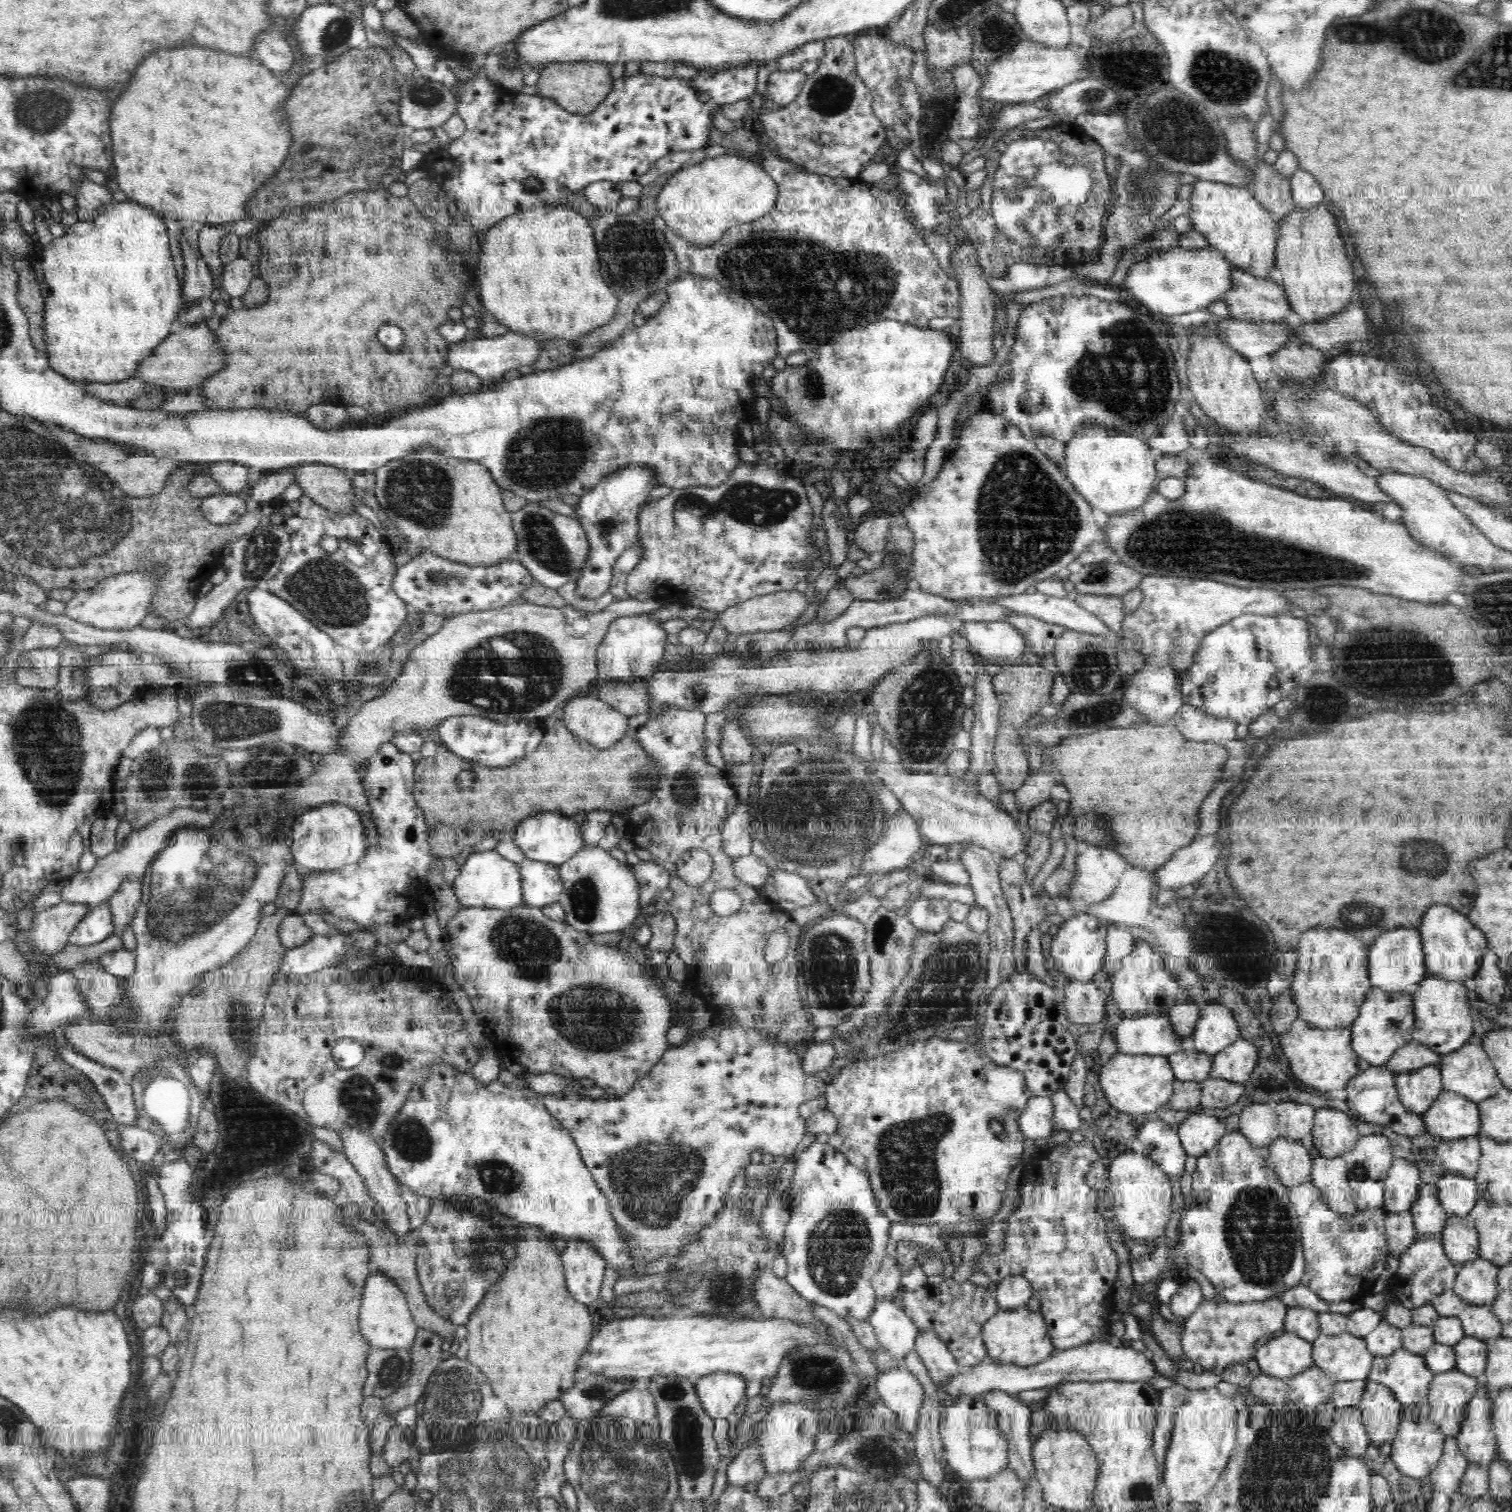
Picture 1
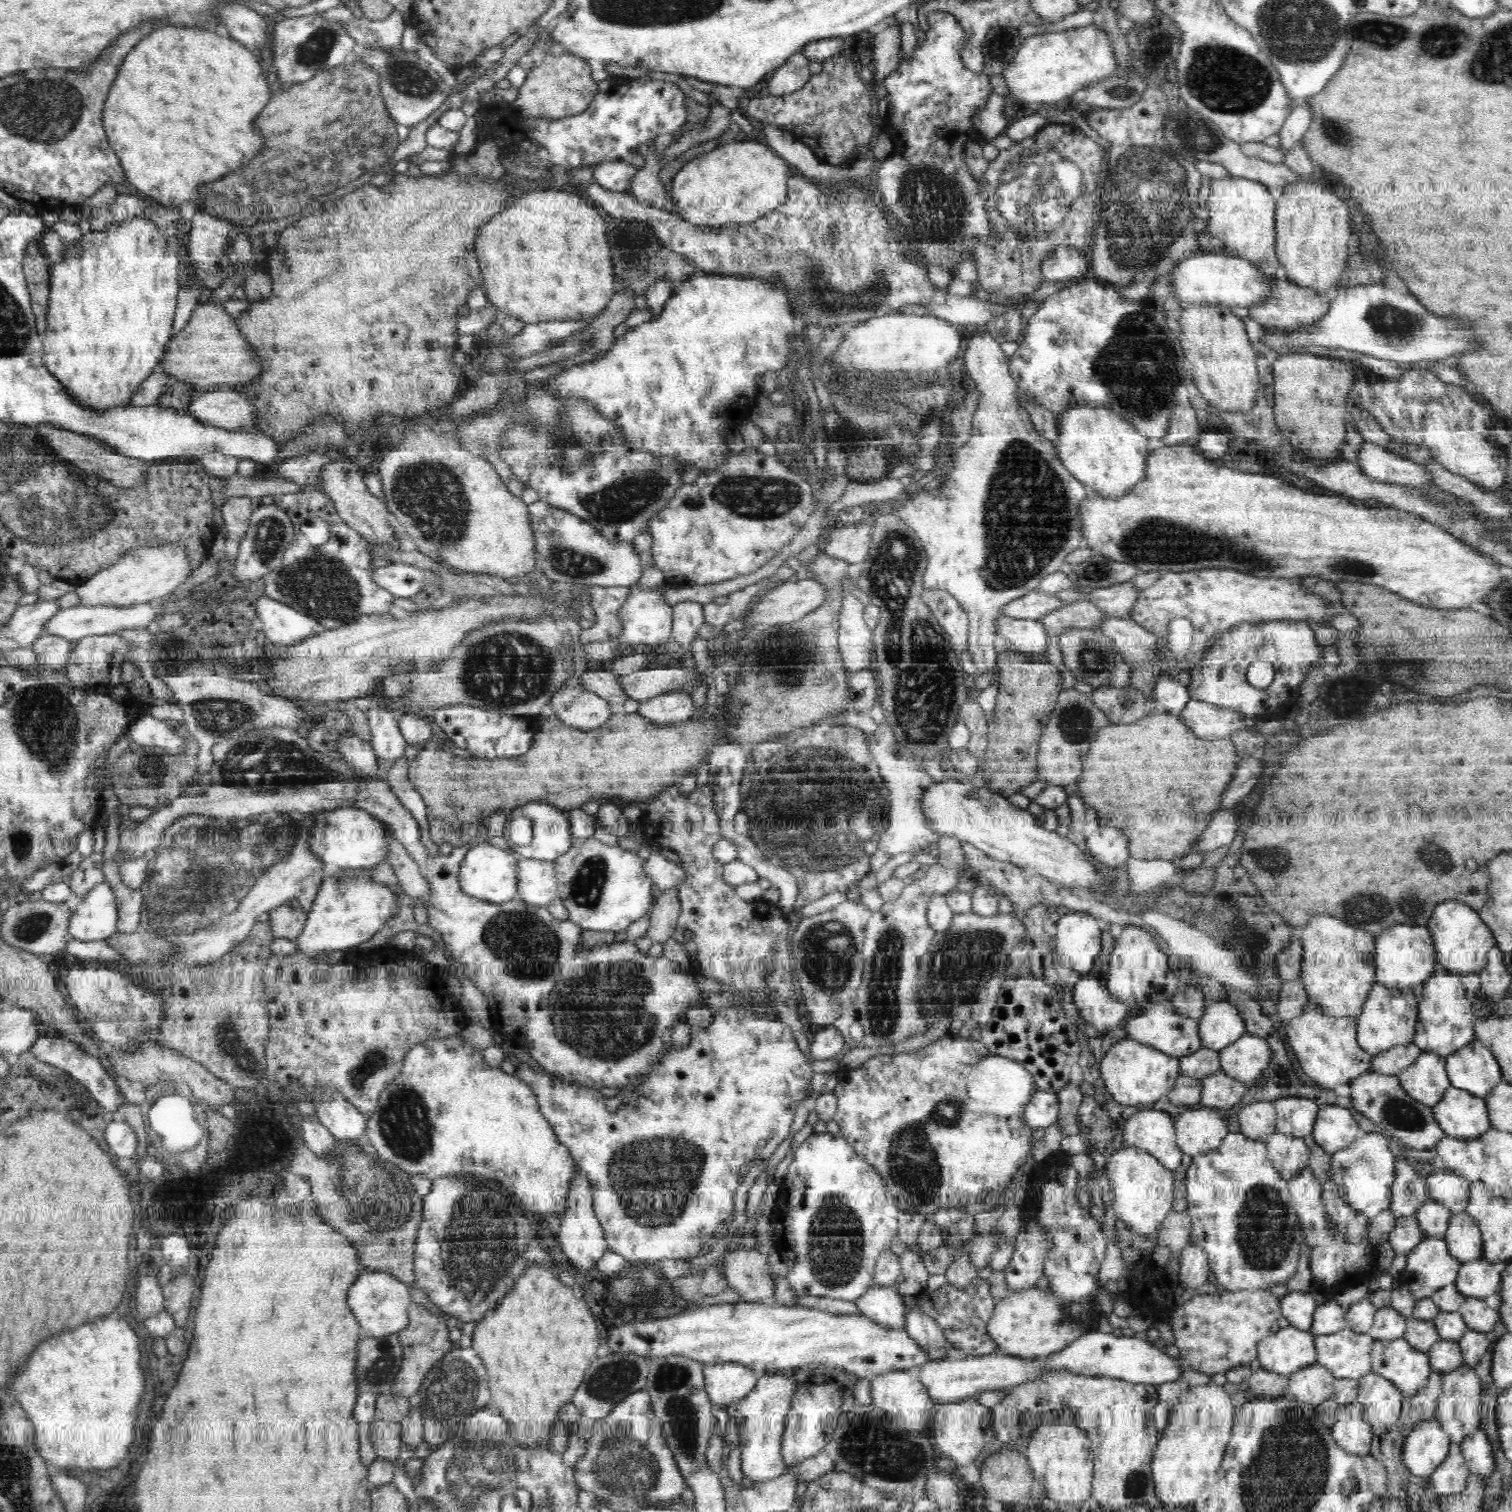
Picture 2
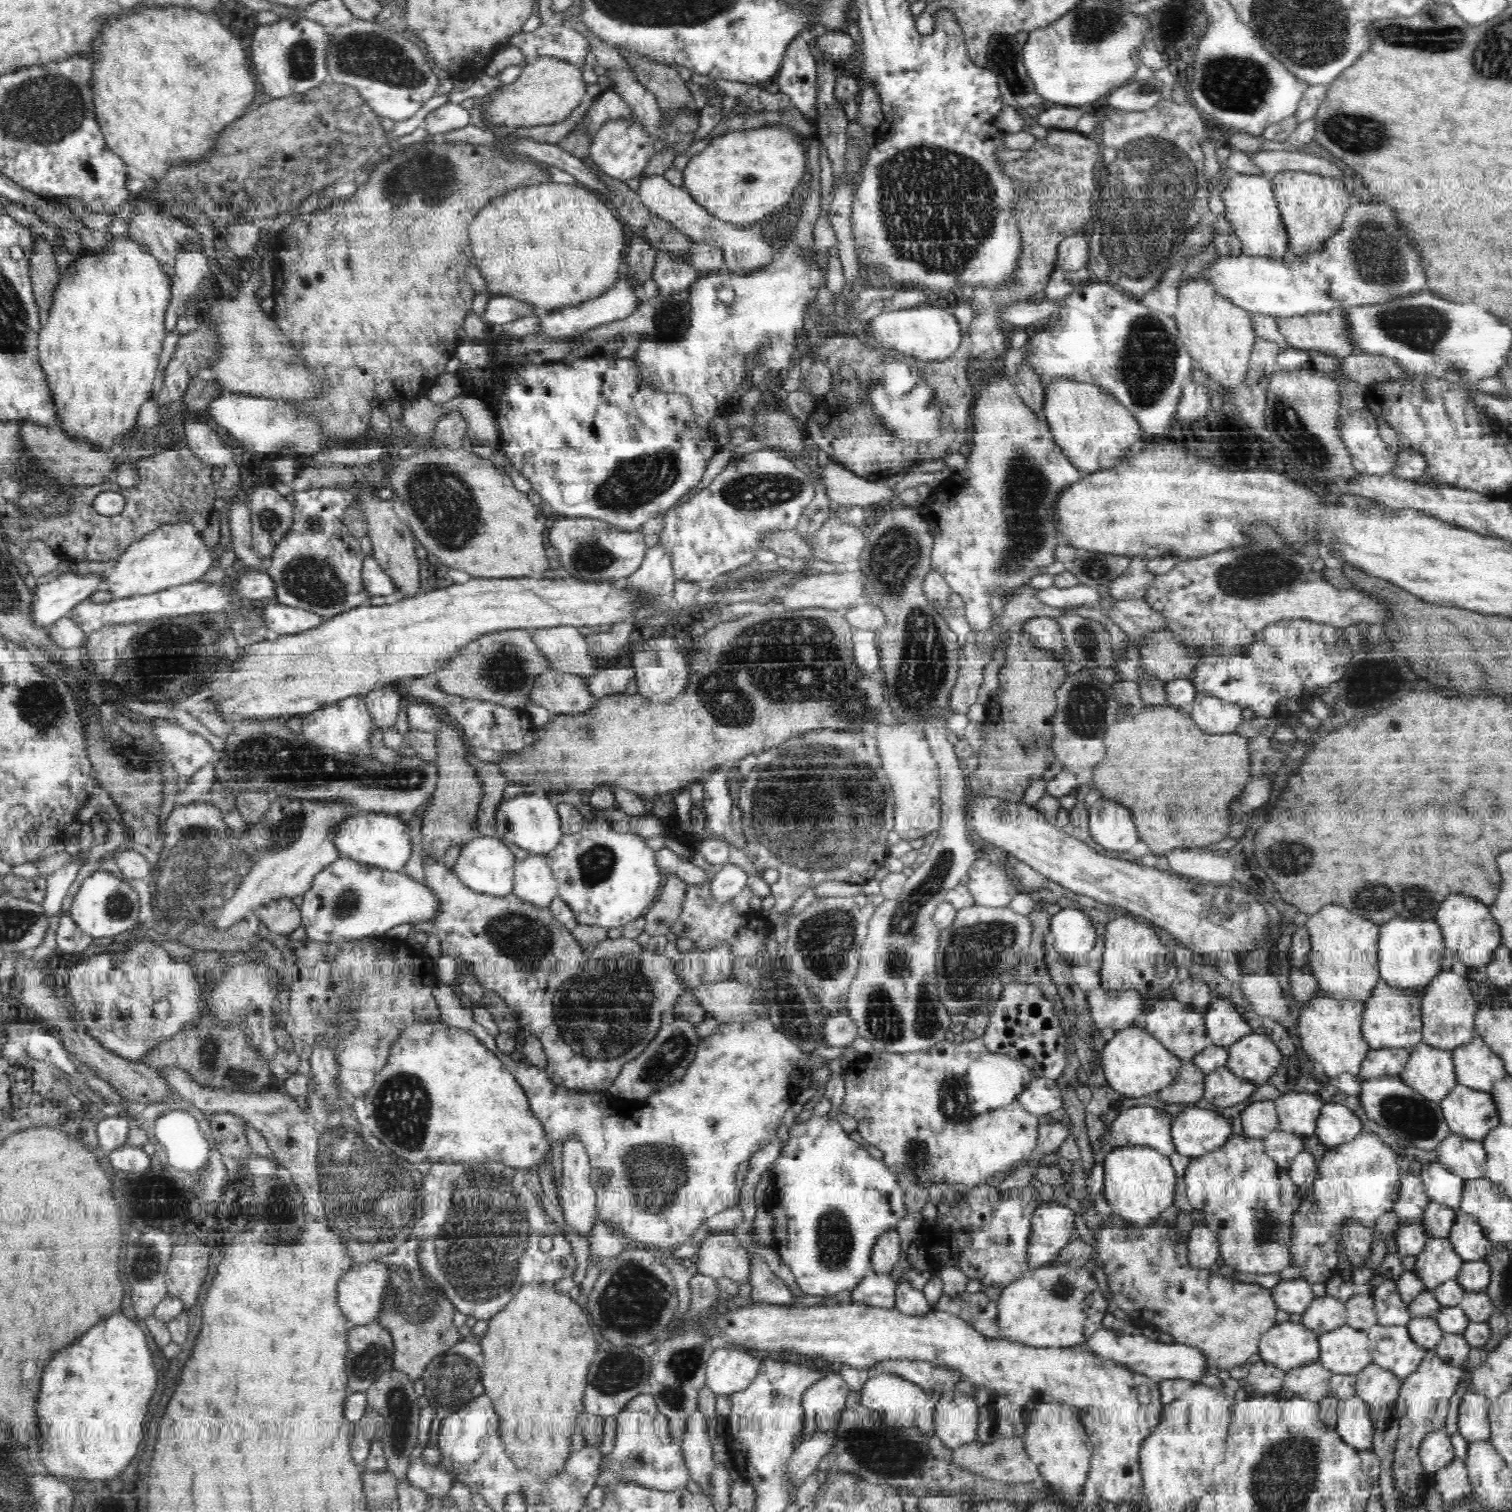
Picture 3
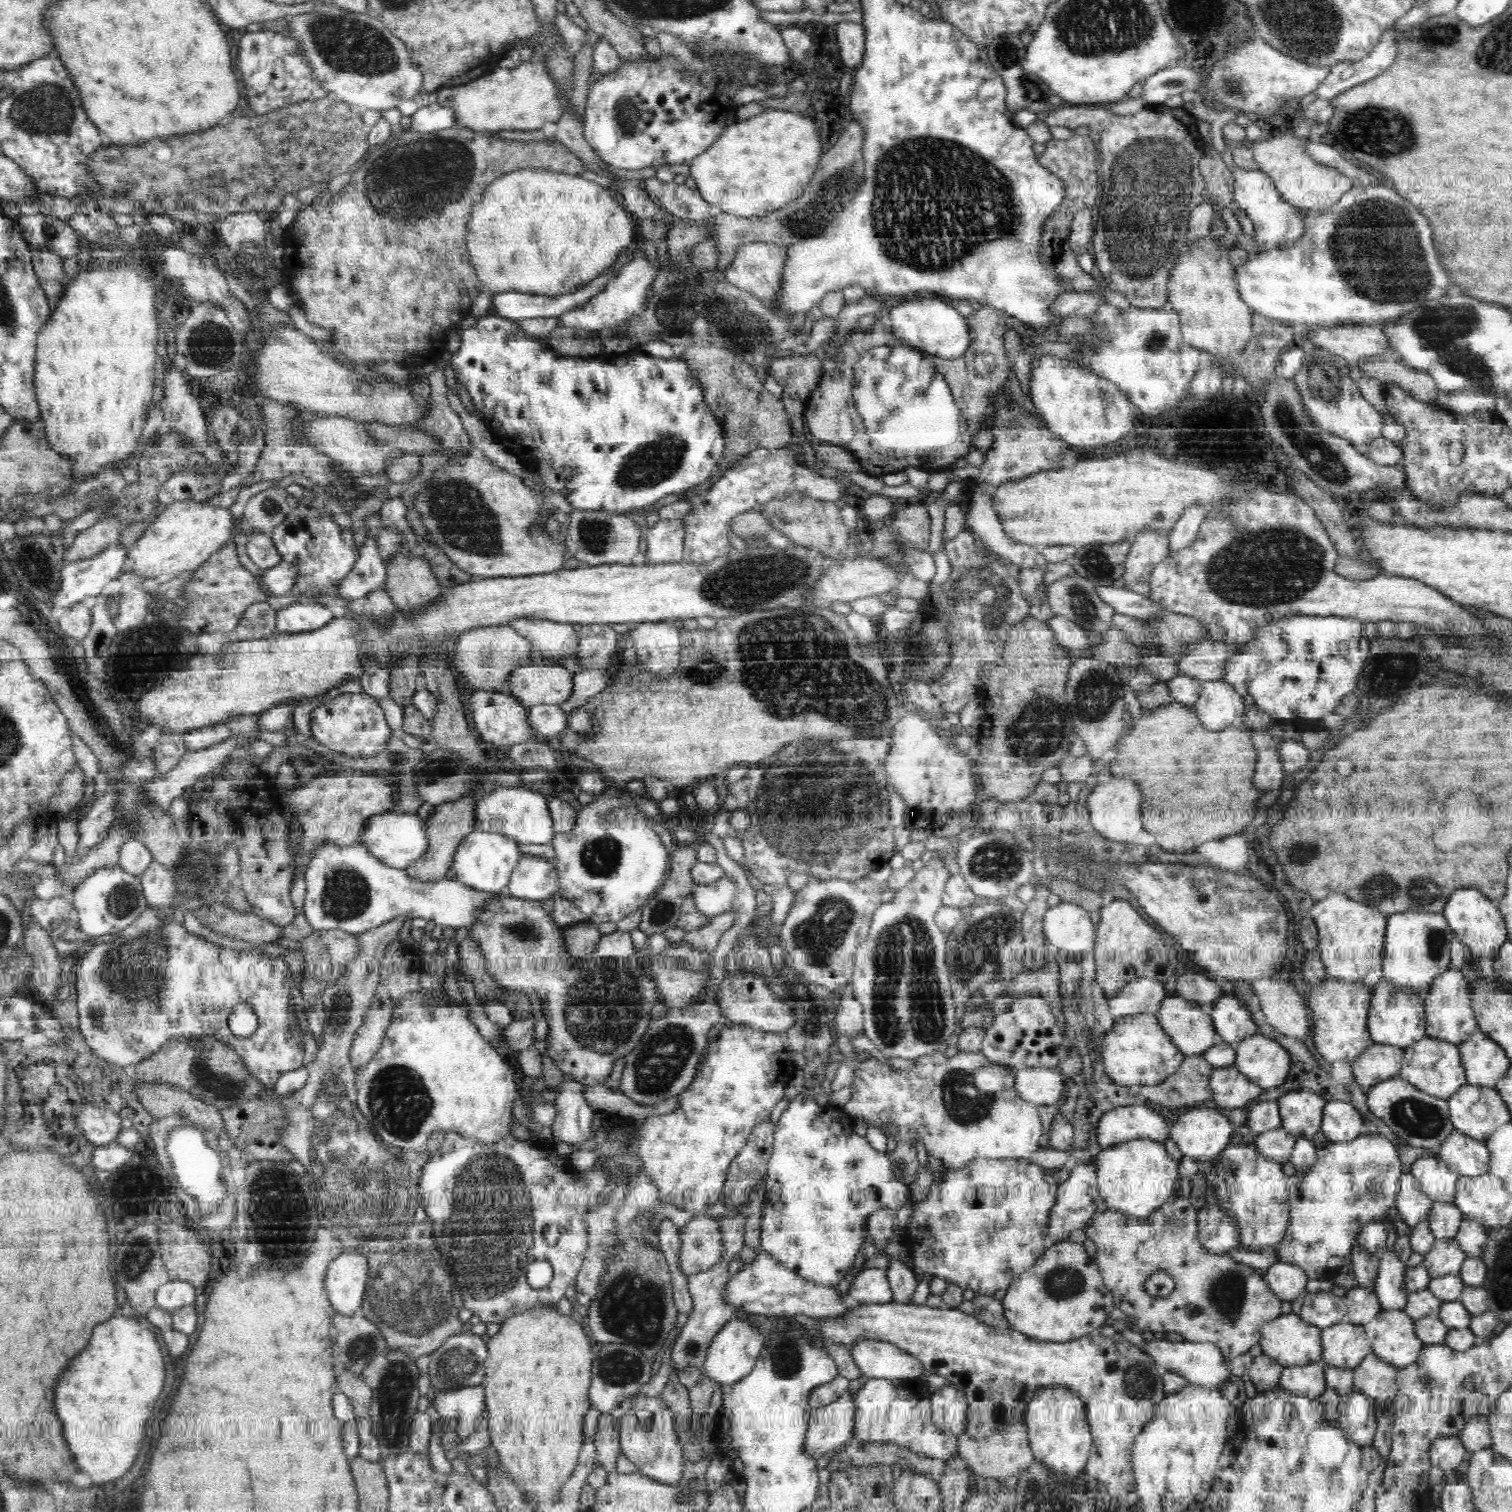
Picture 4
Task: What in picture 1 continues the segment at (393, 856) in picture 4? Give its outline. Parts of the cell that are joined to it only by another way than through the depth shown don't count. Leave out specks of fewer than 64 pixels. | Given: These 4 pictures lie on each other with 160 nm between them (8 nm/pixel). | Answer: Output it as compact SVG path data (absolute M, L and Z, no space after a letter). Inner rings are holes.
M338 804L311 807L296 815L291 823L293 845L290 852L294 862L314 871L334 871L344 866L357 865L368 852L364 841L364 825L358 811Z

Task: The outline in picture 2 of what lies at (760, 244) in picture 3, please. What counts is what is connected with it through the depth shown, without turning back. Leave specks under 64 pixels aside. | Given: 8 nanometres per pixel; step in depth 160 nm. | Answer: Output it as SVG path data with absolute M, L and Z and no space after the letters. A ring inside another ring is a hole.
M652 142L648 158L646 158L646 164L630 182L630 190L632 190L632 194L638 200L670 211L670 213L674 213L677 216L677 210L675 210L671 194L669 194L669 190L666 190L664 183L658 178L658 173L663 164L664 162L660 162L657 159L656 147L654 142Z

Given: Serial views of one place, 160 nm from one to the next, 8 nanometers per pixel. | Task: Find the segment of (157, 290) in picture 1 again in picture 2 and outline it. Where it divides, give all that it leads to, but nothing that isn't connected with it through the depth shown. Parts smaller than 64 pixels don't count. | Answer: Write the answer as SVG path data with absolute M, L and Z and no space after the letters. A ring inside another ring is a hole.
M131 218L110 226L105 231L88 230L82 235L82 240L74 246L66 246L64 260L50 267L50 286L48 298L47 328L41 337L43 342L44 364L58 379L68 397L81 408L93 412L106 412L106 410L128 406L133 402L141 386L145 384L146 377L156 370L157 364L166 352L167 342L173 337L173 321L177 308L177 295L179 294L179 266L180 258L172 245L166 241L164 233L158 229L153 221L142 218Z

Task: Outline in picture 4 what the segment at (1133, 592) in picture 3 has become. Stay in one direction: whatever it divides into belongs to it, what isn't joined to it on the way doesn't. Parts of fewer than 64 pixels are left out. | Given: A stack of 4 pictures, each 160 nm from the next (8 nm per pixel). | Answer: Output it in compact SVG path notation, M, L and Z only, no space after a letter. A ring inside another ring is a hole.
M1147 525L1139 531L1125 560L1124 588L1138 594L1150 592L1149 572L1160 559L1170 554L1169 541L1170 534L1164 529L1158 531Z

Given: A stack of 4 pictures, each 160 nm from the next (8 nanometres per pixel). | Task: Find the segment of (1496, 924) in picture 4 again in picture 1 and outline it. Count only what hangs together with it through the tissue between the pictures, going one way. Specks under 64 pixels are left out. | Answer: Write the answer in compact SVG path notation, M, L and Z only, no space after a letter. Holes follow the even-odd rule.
M1438 904L1426 910L1421 925L1417 928L1421 934L1421 941L1425 951L1425 965L1428 976L1452 979L1454 982L1463 982L1473 978L1480 968L1482 955L1488 949L1484 931L1469 921L1468 915L1462 914L1452 906Z

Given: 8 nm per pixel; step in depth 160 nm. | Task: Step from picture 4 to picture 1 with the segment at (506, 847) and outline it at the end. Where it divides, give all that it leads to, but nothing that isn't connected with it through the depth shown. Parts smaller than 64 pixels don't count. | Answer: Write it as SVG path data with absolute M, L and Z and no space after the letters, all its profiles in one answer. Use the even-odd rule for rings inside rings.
M495 849L472 853L468 856L452 886L462 906L508 910L524 904L519 864L510 862Z

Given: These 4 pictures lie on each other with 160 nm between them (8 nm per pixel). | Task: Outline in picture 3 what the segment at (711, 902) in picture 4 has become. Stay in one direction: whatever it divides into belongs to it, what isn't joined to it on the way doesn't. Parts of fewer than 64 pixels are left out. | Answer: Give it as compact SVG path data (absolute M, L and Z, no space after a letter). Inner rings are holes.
M730 862L722 866L722 870L713 875L712 878L710 893L712 893L714 901L718 903L732 901L737 894L742 892L748 882L748 874L736 864Z

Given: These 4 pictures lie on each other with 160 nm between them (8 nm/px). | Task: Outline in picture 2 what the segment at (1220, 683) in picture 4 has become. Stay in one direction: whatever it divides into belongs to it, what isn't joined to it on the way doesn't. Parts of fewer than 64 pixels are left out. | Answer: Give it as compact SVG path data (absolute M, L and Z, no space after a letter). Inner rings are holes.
M1190 699L1180 711L1181 719L1198 738L1224 739L1246 730L1245 717L1236 710L1214 706L1210 702Z

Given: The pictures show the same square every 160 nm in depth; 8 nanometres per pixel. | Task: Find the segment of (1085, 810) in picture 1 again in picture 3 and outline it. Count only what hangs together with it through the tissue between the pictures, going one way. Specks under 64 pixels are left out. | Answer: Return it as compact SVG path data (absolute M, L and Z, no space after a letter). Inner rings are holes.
M1168 704L1147 707L1137 715L1120 717L1108 728L1104 736L1106 758L1092 772L1092 787L1102 798L1114 800L1132 812L1138 836L1148 844L1151 854L1165 855L1174 848L1208 846L1226 838L1230 830L1228 806L1242 792L1246 780L1250 780L1251 774L1246 770L1249 742L1237 732L1204 734L1193 718L1179 707Z

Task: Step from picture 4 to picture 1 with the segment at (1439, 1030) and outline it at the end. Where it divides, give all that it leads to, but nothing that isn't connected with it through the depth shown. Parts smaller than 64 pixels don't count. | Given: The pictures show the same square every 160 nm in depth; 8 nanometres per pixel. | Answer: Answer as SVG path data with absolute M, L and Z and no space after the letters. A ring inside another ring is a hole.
M1427 976L1417 987L1411 991L1411 997L1414 998L1414 1015L1416 1023L1414 1024L1413 1040L1432 1049L1441 1056L1453 1053L1455 1050L1465 1045L1473 1034L1474 1022L1470 1016L1469 1000L1473 996L1463 982L1454 982L1452 979Z

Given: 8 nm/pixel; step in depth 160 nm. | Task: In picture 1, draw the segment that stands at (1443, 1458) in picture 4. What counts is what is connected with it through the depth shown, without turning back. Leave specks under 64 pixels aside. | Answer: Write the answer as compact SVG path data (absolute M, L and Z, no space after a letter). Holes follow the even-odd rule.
M1414 1402L1414 1404L1405 1405L1402 1414L1397 1435L1392 1440L1391 1459L1402 1474L1410 1478L1422 1479L1430 1475L1431 1470L1438 1464L1443 1455L1447 1436L1442 1434L1439 1426L1431 1420L1428 1402Z

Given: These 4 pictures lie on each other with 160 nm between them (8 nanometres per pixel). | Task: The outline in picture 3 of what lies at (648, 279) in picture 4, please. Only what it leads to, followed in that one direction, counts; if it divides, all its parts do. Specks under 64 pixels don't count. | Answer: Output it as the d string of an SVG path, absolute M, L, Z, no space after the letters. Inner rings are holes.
M620 278L611 290L608 290L599 298L586 300L578 306L566 306L554 312L541 313L540 333L550 338L574 337L588 330L596 328L596 326L606 325L608 322L618 321L629 318L636 310L634 306L634 290L628 284L628 280Z

